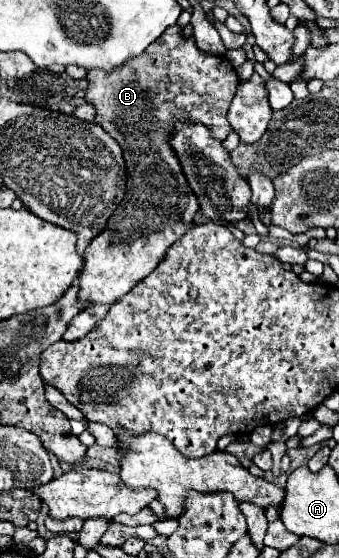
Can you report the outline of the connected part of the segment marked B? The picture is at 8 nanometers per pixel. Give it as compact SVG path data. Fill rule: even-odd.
M178 26L167 28L144 56L128 60L118 72L88 70L86 78L86 100L96 108L96 122L108 128L108 134L124 148L128 170L124 200L110 216L106 228L84 250L80 302L92 308L100 304L112 306L128 294L158 266L166 250L192 228L198 200L188 188L168 136L174 120L184 116L210 126L214 136L224 140L232 130L226 114L240 80L226 56L200 50L192 36L182 36Z

